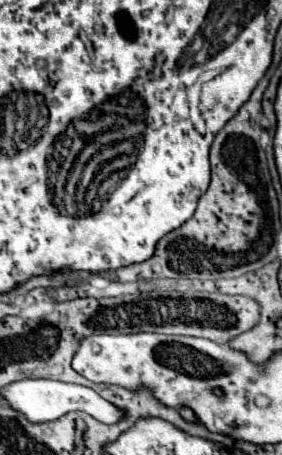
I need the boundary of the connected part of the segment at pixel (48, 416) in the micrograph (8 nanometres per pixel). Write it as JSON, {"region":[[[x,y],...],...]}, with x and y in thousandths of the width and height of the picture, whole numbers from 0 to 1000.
{"region":[[[85,833],[85,837],[64,837],[64,842],[43,842],[43,846],[14,851],[7,868],[21,873],[21,881],[50,899],[85,908],[113,930],[191,925],[191,921],[234,912],[241,903],[298,903],[298,908],[326,912],[333,921],[348,921],[355,930],[376,930],[376,934],[418,930],[440,916],[440,899],[426,899],[404,886],[376,881],[340,859],[326,859],[319,851],[262,846],[262,842],[220,842],[220,837],[184,837],[184,833]]]}

